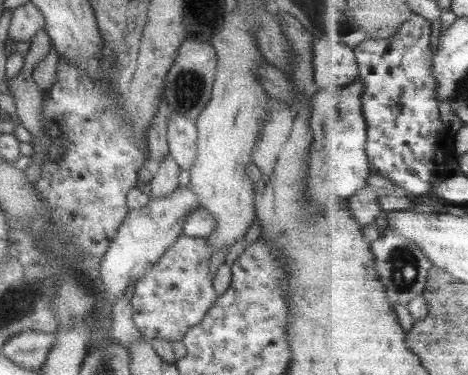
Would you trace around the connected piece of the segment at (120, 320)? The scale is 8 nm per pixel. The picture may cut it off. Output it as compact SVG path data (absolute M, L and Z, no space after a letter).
M124 293L114 297L112 303L112 339L123 345L135 343L137 338L145 338L138 332L132 322L130 301Z

